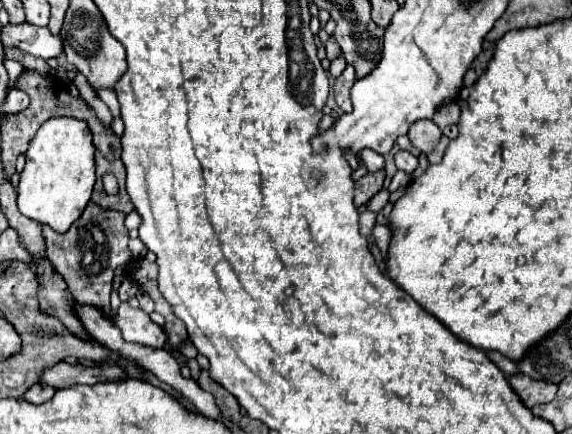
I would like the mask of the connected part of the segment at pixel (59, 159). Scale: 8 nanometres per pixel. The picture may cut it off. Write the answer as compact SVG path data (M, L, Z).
M52 118L40 126L26 152L26 166L18 182L18 208L24 216L66 232L84 212L94 180L94 144L88 124L76 118Z

